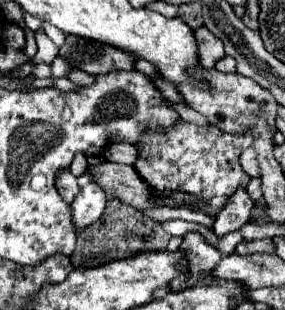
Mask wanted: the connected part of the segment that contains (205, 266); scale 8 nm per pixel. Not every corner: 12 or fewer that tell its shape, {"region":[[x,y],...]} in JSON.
{"region":[[185,233],[183,251],[197,286],[218,281],[211,273],[223,259],[201,233]]}

